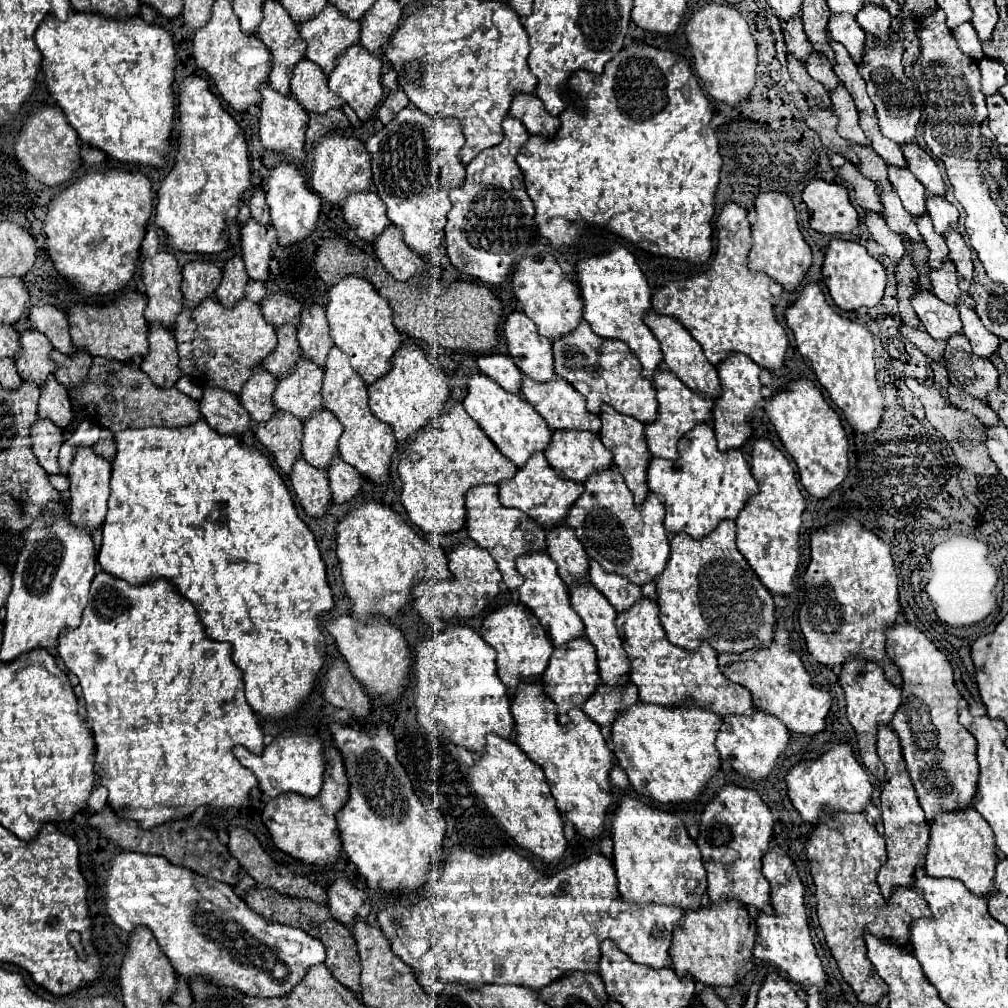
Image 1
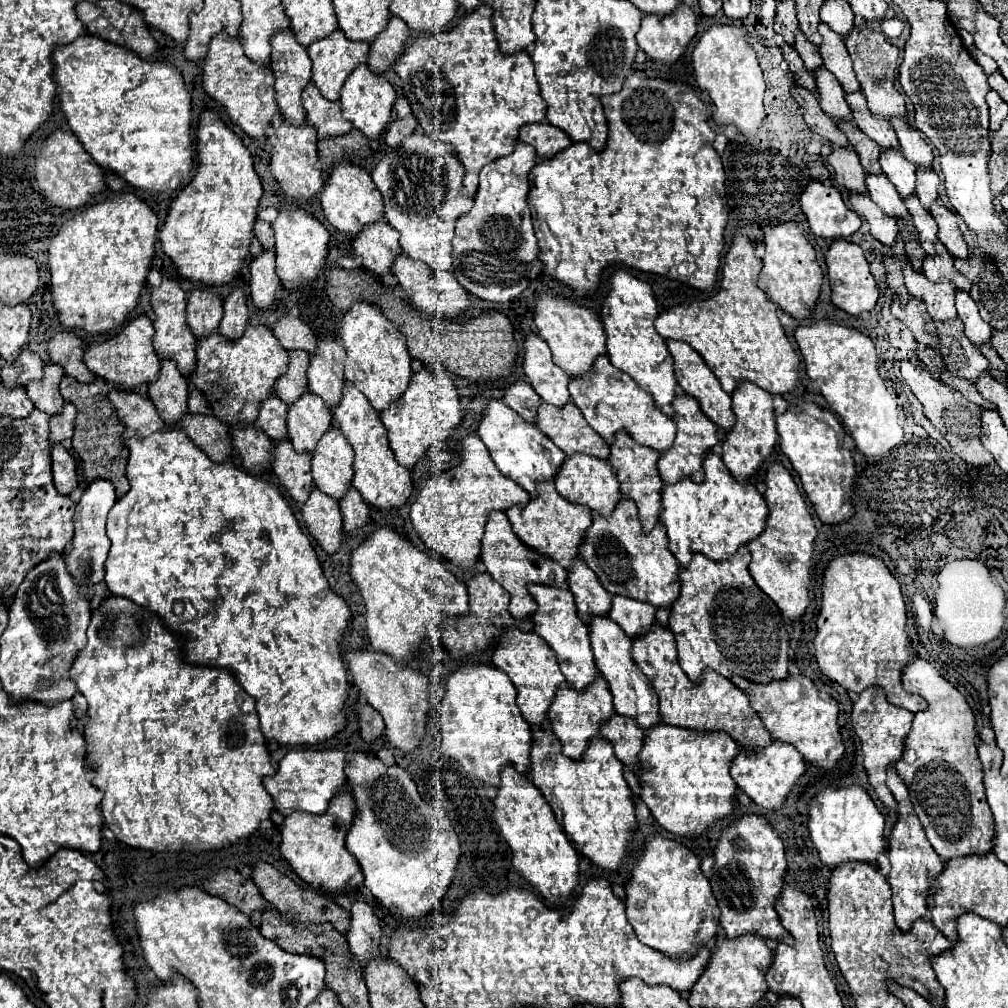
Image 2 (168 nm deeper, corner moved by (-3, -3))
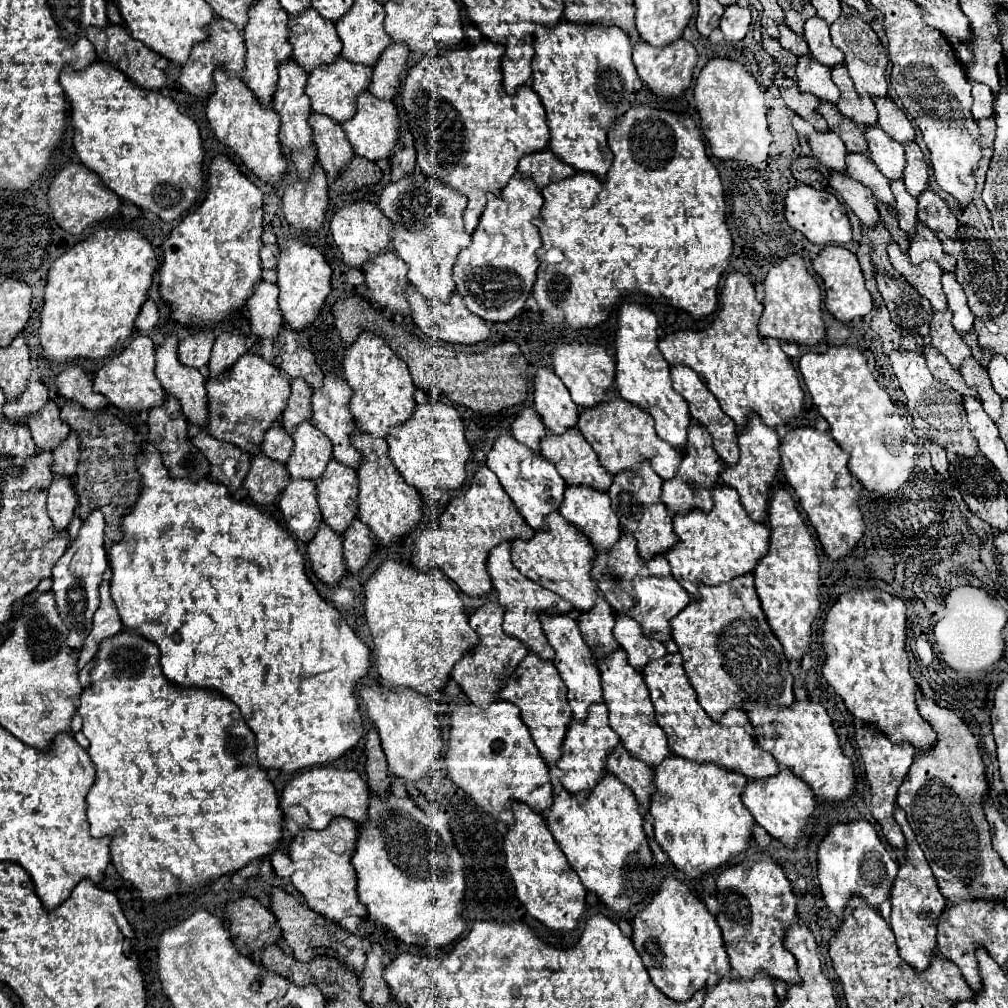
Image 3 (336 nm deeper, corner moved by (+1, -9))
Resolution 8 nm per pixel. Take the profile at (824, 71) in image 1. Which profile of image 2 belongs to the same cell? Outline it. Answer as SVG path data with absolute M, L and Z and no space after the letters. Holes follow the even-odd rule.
M796 33L796 43L794 43L794 49L798 51L798 55L802 57L806 69L810 73L814 73L816 69L822 67L822 55L818 51L818 47L814 43L810 43L802 33Z

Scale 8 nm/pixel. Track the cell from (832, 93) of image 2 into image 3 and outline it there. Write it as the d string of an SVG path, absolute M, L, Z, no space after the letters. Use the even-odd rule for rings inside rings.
M798 57L796 63L796 85L802 93L812 93L818 99L836 103L840 97L838 87L830 79L830 69L814 57Z

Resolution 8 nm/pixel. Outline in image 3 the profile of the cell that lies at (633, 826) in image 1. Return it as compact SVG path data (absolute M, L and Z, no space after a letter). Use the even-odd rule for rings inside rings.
M666 877L660 891L656 893L656 897L650 899L650 903L634 919L632 925L634 925L634 933L632 933L634 949L640 953L654 987L662 989L662 993L666 997L670 997L672 1001L678 1001L678 1003L688 1001L698 989L704 989L708 985L708 981L712 981L712 979L720 981L720 979L732 977L728 955L726 955L724 941L722 941L722 933L720 933L720 927L718 927L714 915L682 881L678 881L674 877Z

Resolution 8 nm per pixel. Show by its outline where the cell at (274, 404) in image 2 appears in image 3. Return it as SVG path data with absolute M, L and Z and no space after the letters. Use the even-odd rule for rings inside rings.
M276 423L270 431L266 431L264 435L264 443L262 443L262 453L274 461L280 461L280 463L286 463L290 453L292 453L292 437L282 429L280 423Z

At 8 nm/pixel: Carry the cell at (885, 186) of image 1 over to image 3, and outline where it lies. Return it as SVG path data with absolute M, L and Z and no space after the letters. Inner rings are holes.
M818 101L818 113L828 121L828 127L830 131L838 133L840 139L844 141L846 149L852 151L852 153L862 153L862 155L868 155L868 149L866 149L866 137L864 137L864 131L848 117L844 117L834 103L826 103L826 101Z

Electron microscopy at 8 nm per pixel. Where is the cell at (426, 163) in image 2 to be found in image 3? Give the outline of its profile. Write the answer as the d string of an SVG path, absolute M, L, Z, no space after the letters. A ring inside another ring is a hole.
M416 169L410 177L384 187L380 205L382 213L394 225L396 255L408 265L408 279L426 299L448 303L454 293L452 267L458 253L470 245L470 235L464 231L466 197L454 193L448 185L438 185Z

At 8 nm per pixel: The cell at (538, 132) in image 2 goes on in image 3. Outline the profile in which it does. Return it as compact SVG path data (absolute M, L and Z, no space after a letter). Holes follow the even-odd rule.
M546 149L542 153L530 153L530 155L522 157L522 161L518 165L518 173L526 179L532 179L536 183L536 187L542 191L546 185L568 179L576 171L570 165L562 163L552 151Z

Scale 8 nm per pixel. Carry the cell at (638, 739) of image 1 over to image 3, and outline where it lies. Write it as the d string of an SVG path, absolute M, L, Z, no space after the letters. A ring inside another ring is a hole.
M670 755L662 761L662 767L654 769L654 783L656 793L650 805L654 839L686 879L696 881L704 873L728 865L750 847L756 821L742 803L742 793L748 783L742 773L726 771L716 765L690 763Z

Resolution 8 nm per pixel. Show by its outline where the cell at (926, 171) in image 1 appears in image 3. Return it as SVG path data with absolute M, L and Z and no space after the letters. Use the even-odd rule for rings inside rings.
M888 95L886 97L874 97L874 105L878 111L878 125L890 133L890 137L894 137L894 141L906 143L906 141L914 141L914 127L908 119L908 115L904 113L904 109L900 109Z

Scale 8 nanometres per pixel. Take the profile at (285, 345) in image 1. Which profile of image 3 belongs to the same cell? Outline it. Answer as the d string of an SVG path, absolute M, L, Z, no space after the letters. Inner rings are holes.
M292 379L292 393L290 393L288 405L286 405L284 415L282 415L282 427L284 427L286 433L294 435L296 427L302 421L310 421L312 419L310 397L312 397L312 389L306 385L306 381Z

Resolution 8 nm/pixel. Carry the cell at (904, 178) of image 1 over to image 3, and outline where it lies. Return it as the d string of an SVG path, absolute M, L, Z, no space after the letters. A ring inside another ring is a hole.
M866 125L864 135L868 141L868 151L870 159L876 163L876 167L888 177L902 177L902 169L906 167L904 159L904 147L894 141L884 129L878 125Z

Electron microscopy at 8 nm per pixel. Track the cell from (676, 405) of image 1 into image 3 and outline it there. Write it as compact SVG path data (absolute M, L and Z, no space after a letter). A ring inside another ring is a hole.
M690 425L688 429L688 449L684 453L682 465L676 473L674 479L664 481L662 487L662 503L668 507L672 515L684 515L690 513L692 509L700 509L704 513L712 511L714 499L712 499L712 489L720 483L720 471L722 471L722 459L712 447L712 437L702 429L702 425Z

